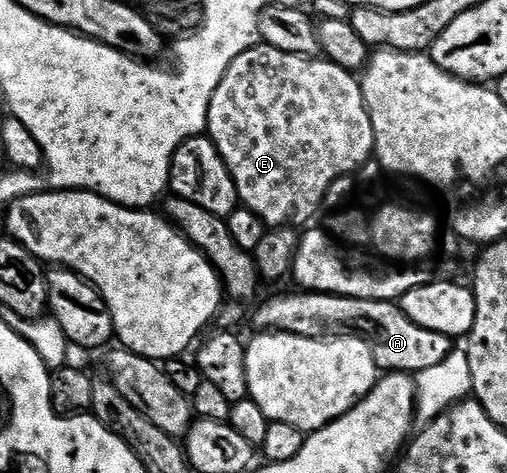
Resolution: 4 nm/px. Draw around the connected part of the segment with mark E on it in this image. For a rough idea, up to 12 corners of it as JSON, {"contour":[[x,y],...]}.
{"contour":[[264,43],[211,95],[240,204],[308,226],[374,156],[360,80]]}

